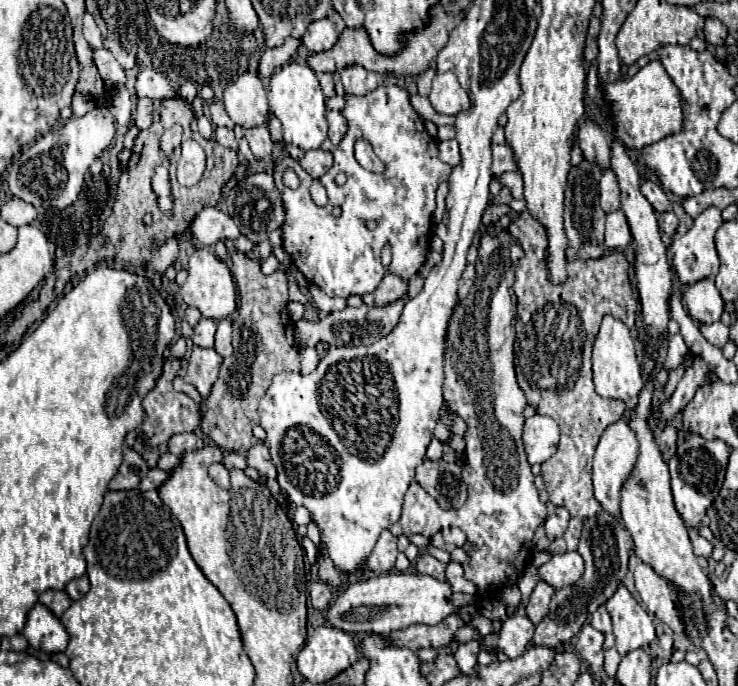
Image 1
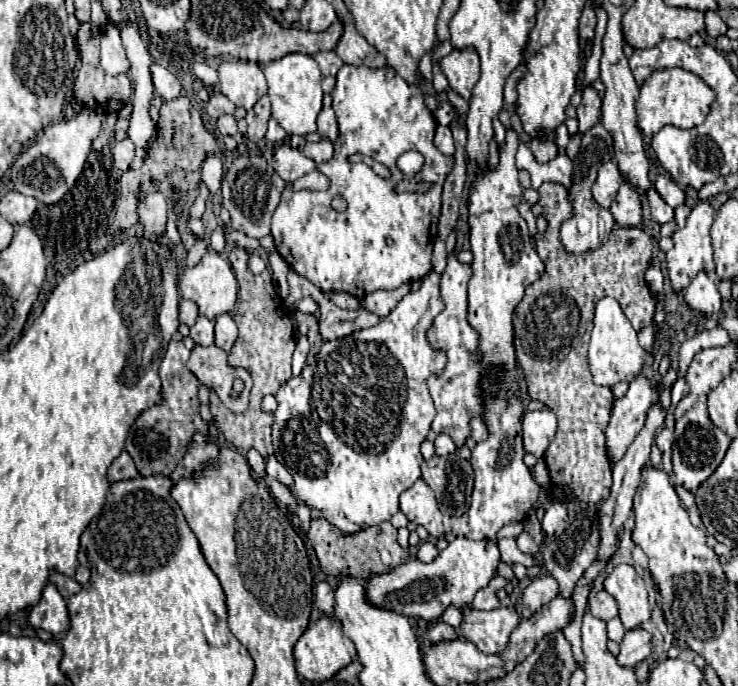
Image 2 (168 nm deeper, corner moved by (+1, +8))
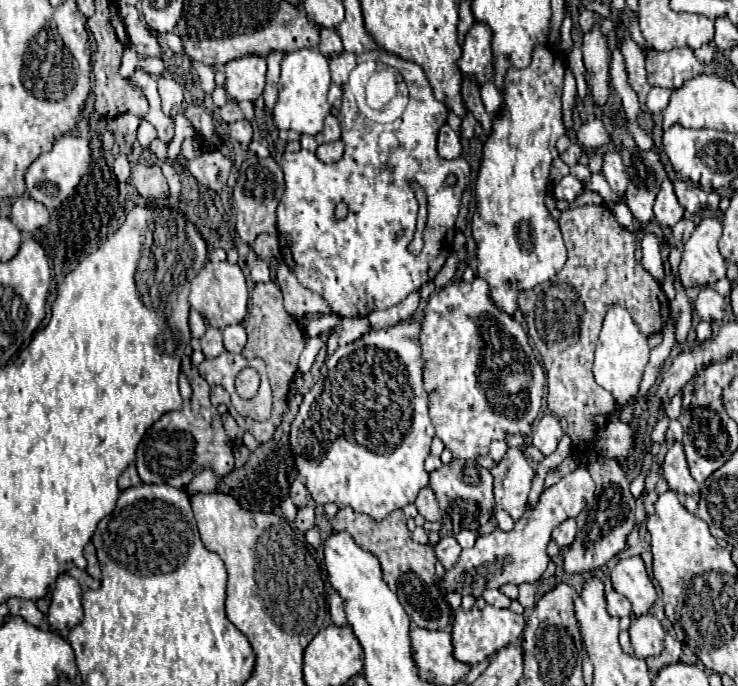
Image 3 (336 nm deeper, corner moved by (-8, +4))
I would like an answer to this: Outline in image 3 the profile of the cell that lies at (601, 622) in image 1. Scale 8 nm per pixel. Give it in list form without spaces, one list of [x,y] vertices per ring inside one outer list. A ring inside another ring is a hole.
[[[606,578],[604,580],[604,594],[606,594],[606,604],[608,604],[608,614],[610,616],[616,616],[616,618],[624,618],[624,616],[630,616],[632,614],[632,608],[630,608],[630,602],[626,596],[618,594],[610,580]]]

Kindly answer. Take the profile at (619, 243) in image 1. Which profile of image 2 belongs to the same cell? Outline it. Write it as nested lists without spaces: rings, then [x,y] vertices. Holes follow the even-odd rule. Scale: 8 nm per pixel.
[[[623,180],[609,210],[619,226],[637,226],[643,218],[643,196],[629,180]]]

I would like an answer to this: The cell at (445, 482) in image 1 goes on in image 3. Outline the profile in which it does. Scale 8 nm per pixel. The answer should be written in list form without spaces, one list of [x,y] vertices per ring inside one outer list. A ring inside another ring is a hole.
[[[454,458],[450,464],[444,464],[442,468],[430,472],[430,488],[434,490],[440,502],[444,526],[448,528],[450,534],[458,534],[460,530],[474,532],[480,524],[490,520],[492,504],[494,504],[492,474],[486,468],[478,466],[476,462]]]

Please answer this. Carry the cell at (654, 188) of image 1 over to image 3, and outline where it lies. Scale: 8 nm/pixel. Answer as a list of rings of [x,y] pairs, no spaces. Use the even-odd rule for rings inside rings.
[[[674,180],[674,192],[676,192],[676,198],[680,202],[680,206],[686,210],[686,212],[692,212],[692,214],[698,214],[702,210],[718,210],[718,202],[720,202],[720,196],[716,194],[716,191],[704,192],[700,188],[696,188],[695,185],[686,182],[686,180]]]

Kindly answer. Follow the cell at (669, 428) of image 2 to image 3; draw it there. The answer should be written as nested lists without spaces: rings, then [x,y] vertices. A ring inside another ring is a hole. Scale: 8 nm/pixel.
[[[672,442],[668,446],[662,470],[664,470],[664,478],[668,480],[668,486],[680,496],[696,495],[699,492],[699,484],[692,480],[688,472],[688,464],[680,442]]]

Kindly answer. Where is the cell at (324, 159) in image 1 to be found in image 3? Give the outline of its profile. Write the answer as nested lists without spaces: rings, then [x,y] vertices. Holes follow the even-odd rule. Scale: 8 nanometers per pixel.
[[[336,140],[336,142],[326,142],[326,144],[320,144],[318,150],[316,150],[316,156],[326,162],[326,164],[332,164],[332,162],[338,162],[344,154],[344,142],[342,140]]]

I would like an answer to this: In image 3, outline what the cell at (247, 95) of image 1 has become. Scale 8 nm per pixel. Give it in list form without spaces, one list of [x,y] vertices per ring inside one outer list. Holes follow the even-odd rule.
[[[244,56],[232,60],[224,68],[226,92],[236,102],[256,102],[266,84],[266,60],[260,56]]]

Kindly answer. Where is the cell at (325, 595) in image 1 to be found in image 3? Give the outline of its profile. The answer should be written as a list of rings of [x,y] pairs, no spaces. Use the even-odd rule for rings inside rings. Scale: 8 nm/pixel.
[[[334,592],[328,596],[328,610],[330,610],[330,618],[336,626],[344,626],[346,624],[346,616],[344,616],[344,602],[342,598]]]

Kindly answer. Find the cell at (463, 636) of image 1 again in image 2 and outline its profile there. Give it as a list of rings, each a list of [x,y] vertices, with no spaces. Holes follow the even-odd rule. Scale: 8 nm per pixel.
[[[453,605],[449,606],[441,616],[441,620],[453,626],[454,628],[457,628],[457,626],[461,624],[462,619],[463,619],[463,615],[461,610]]]

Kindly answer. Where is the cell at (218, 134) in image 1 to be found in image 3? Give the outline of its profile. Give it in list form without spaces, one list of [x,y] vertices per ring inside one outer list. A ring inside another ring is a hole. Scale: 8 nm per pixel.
[[[238,120],[230,126],[230,138],[238,140],[240,144],[248,144],[252,140],[252,126],[246,120]]]

